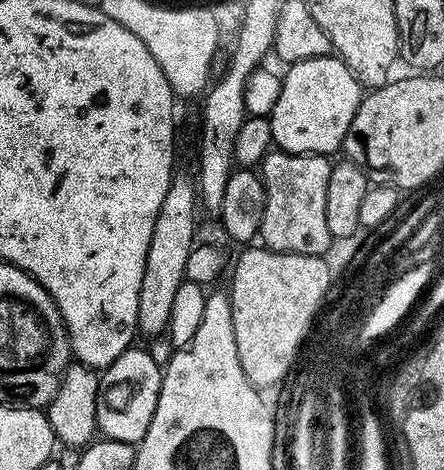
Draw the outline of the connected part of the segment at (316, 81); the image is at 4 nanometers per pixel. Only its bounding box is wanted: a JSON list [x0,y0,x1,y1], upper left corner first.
[270,56,362,156]

